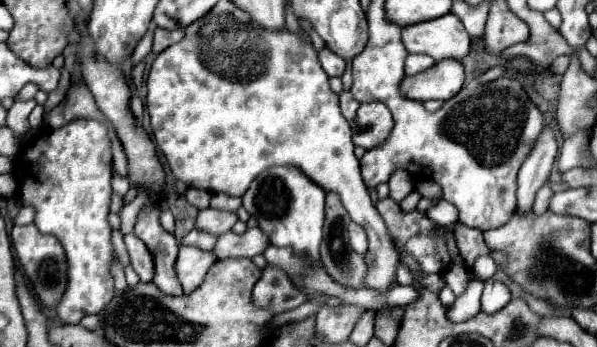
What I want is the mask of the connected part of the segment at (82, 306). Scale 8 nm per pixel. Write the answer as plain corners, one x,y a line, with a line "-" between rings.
75,119
61,129
53,129
49,133
41,133
41,137
23,151
21,169
17,169
19,177
19,197
23,203
35,207
35,225
41,233
55,235
69,261
69,283
67,291
57,307
57,313
63,323
79,323
85,315
101,313
105,305
113,299
115,287
113,277
109,273
109,265
113,261
113,245
111,245
111,227
107,223
109,205
111,205
111,141
107,137
107,127
99,121
91,119

